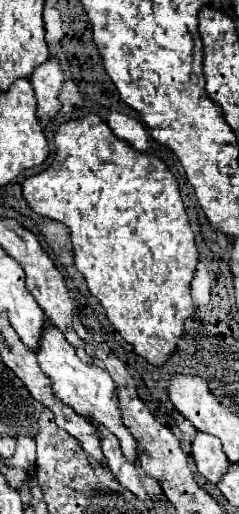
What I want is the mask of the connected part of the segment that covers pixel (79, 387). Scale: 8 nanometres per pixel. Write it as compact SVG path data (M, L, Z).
M49 324L45 328L37 358L39 358L39 366L53 380L53 394L61 402L73 406L73 410L79 416L87 418L91 424L103 424L113 436L119 438L121 452L125 454L125 458L135 464L137 458L139 458L139 448L137 448L137 442L131 438L129 430L121 422L121 414L119 414L119 408L117 408L119 406L117 390L115 390L115 384L113 384L111 376L103 368L99 368L97 364L83 364L77 358L75 348L65 340L65 336L59 330L55 330L53 324Z

